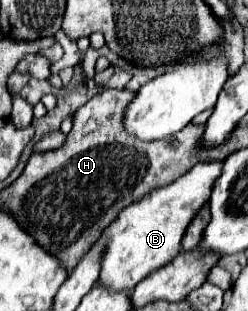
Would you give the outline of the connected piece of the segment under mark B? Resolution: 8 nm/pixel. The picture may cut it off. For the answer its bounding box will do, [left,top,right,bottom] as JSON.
[97,161,221,291]

